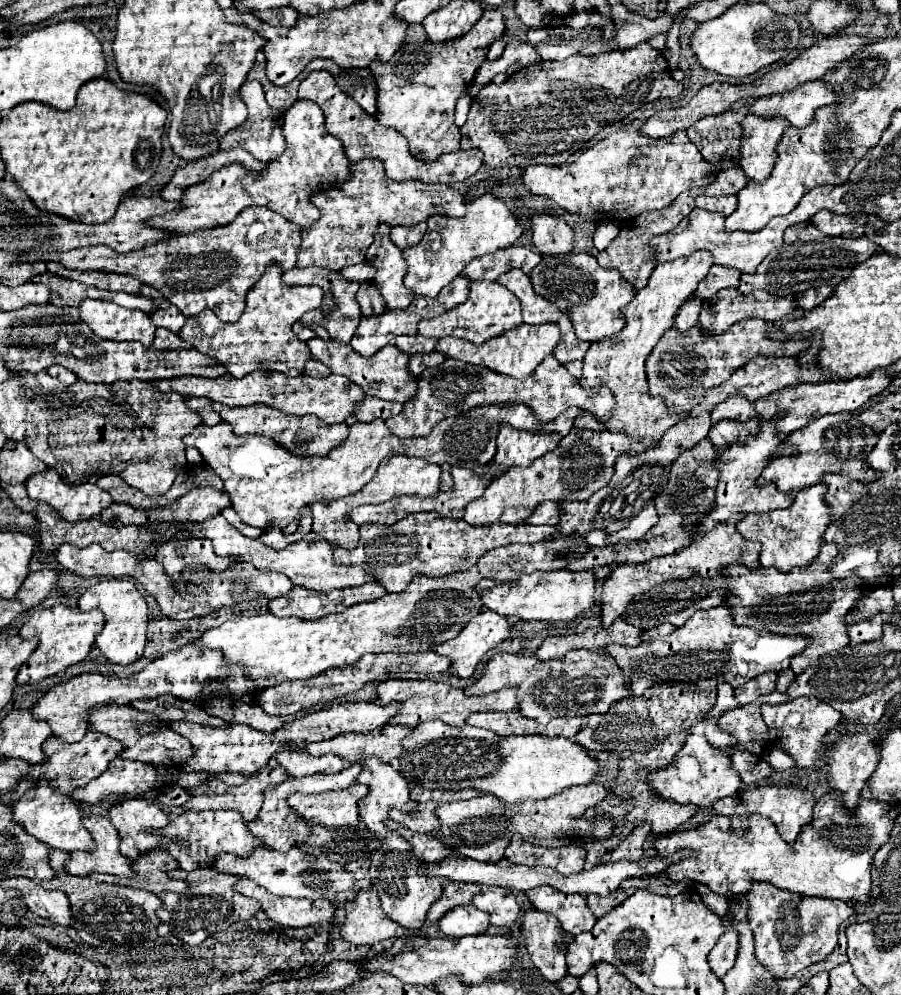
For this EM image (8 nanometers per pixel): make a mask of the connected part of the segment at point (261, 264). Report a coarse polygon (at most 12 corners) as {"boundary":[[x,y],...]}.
{"boundary":[[269,207],[139,251],[65,253],[133,275],[191,317],[237,321],[247,291],[295,267],[301,227]]}

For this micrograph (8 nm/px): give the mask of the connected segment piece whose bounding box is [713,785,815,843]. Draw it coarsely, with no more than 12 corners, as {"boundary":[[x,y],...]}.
{"boundary":[[757,787],[719,799],[713,813],[763,815],[785,843],[811,821],[813,795]]}

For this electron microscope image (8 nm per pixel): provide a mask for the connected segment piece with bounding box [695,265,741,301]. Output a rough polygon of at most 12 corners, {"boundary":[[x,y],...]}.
{"boundary":[[713,265],[695,297],[709,299],[739,285],[739,271]]}

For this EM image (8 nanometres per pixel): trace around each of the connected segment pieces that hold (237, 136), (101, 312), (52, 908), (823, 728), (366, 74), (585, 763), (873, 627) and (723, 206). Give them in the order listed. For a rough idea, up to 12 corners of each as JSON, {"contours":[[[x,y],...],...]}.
{"contours":[[[259,81],[241,85],[249,117],[219,139],[239,145],[258,161],[286,148],[283,113],[269,107]],[[85,299],[79,313],[103,339],[153,343],[157,327],[143,311]],[[23,877],[3,881],[19,889],[35,915],[55,925],[73,921],[69,897]],[[817,697],[761,705],[771,745],[795,767],[825,753],[841,713]],[[333,69],[337,85],[363,111],[377,115],[377,83],[369,69]],[[441,721],[403,741],[403,777],[505,803],[601,775],[565,737]],[[883,613],[847,625],[849,645],[879,639]],[[699,195],[697,207],[731,215],[737,209],[737,195]]]}

